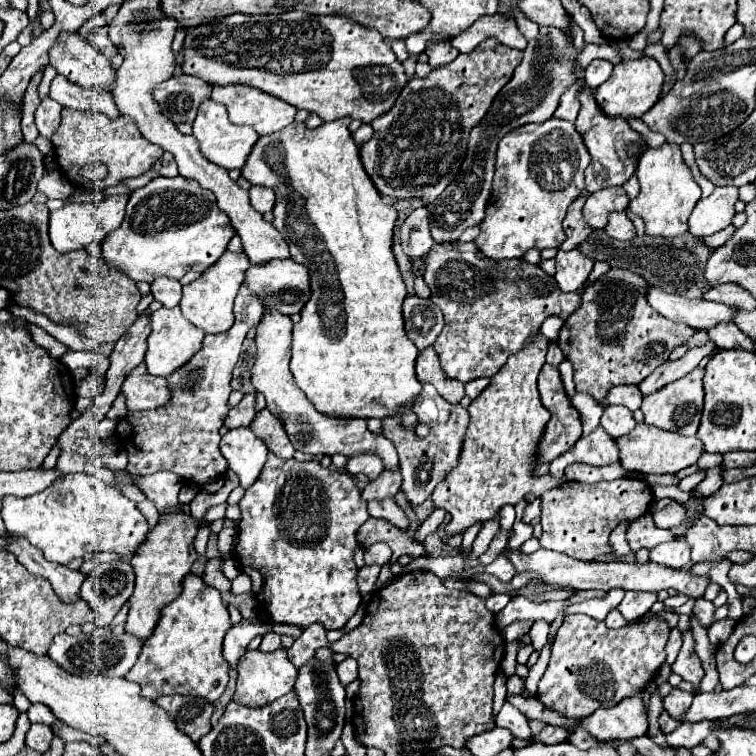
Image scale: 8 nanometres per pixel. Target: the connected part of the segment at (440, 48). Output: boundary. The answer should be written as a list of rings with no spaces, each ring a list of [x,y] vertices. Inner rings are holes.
[[[444,41],[444,43],[436,43],[436,45],[430,45],[426,49],[426,55],[428,55],[428,63],[430,67],[442,67],[446,63],[452,63],[460,53],[458,49],[452,49],[450,41]]]

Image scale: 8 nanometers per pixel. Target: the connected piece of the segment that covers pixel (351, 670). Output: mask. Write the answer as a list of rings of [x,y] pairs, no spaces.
[[[346,657],[344,661],[340,661],[336,665],[336,671],[338,671],[338,677],[340,677],[342,685],[348,685],[350,681],[354,681],[358,677],[358,663],[352,657]]]

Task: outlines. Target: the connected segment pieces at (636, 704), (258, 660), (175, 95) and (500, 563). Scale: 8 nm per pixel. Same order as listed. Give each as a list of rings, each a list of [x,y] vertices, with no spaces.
[[[642,693],[624,699],[616,707],[598,709],[582,719],[582,727],[602,743],[618,747],[624,741],[642,737],[648,731],[648,717],[642,707]]]
[[[278,649],[274,653],[262,653],[262,651],[248,651],[240,661],[238,661],[238,679],[236,679],[236,693],[234,701],[248,705],[248,707],[262,707],[268,705],[282,695],[286,695],[296,681],[298,669],[290,663],[288,655],[284,649]]]
[[[174,75],[154,89],[154,101],[172,123],[192,123],[202,101],[210,99],[210,83],[192,75]]]
[[[506,555],[496,557],[490,565],[486,565],[486,571],[494,573],[500,581],[510,581],[516,575],[515,567],[510,563],[510,559],[506,559]]]

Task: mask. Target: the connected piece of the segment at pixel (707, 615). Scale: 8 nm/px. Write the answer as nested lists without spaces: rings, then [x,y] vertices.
[[[696,599],[694,609],[692,609],[692,613],[696,615],[696,619],[698,619],[698,621],[702,623],[702,627],[706,627],[706,629],[712,625],[714,611],[716,611],[714,603],[712,603],[712,601],[706,601],[706,599]]]

